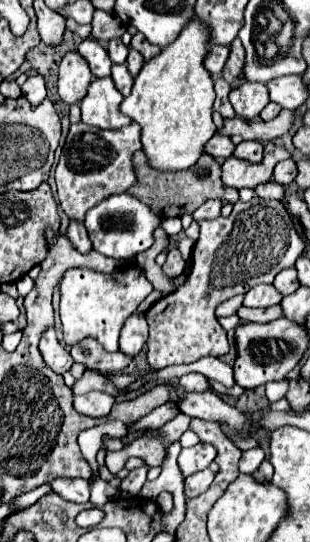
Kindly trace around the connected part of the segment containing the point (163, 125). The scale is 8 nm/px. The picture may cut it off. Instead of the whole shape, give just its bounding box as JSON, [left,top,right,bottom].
[120,18,216,172]

